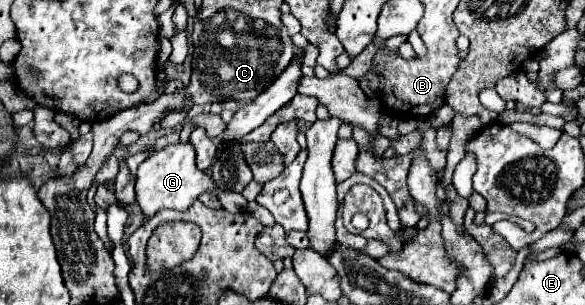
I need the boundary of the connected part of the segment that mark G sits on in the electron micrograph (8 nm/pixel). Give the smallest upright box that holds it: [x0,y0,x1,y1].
[136,141,248,217]

